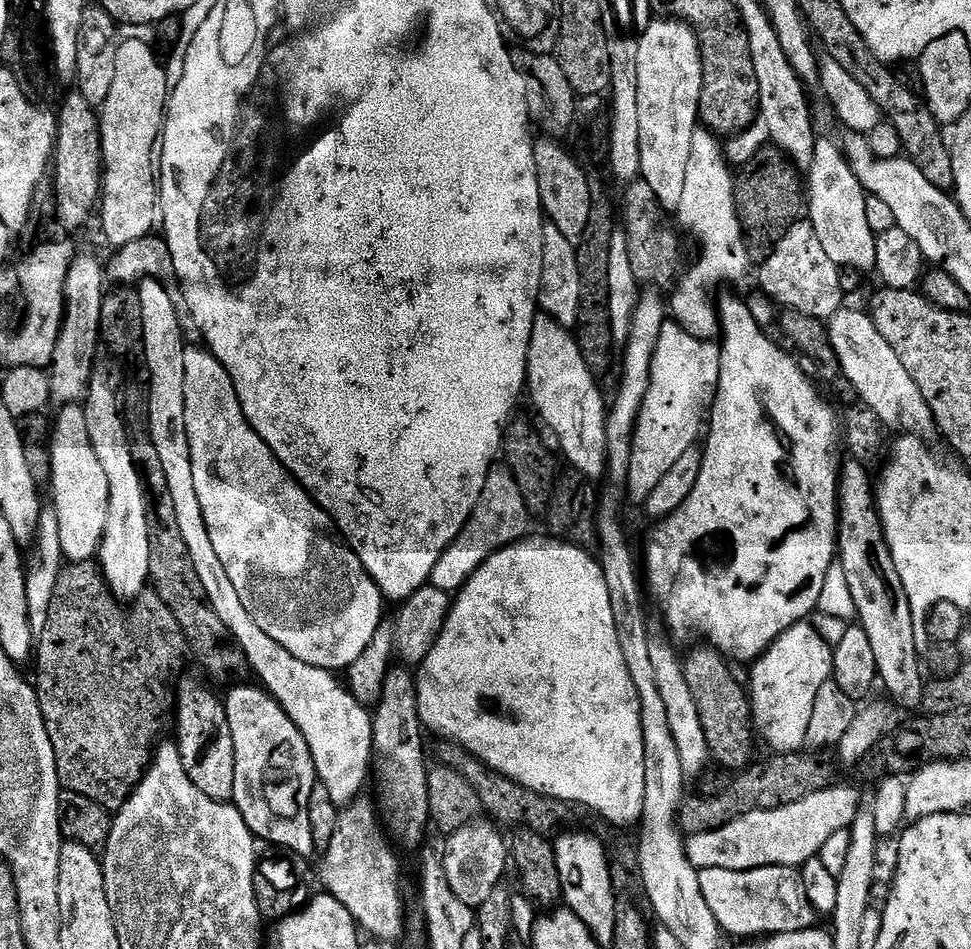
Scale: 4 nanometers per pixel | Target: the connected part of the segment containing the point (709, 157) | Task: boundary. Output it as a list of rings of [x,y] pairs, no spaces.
[[[697,129],[694,141],[691,142],[685,192],[676,210],[681,224],[698,238],[702,258],[698,266],[679,277],[678,290],[672,300],[670,298],[670,312],[688,334],[698,340],[711,341],[720,332],[719,313],[713,300],[711,302],[708,298],[700,298],[700,290],[706,285],[716,286],[722,282],[742,283],[750,272],[752,252],[737,214],[735,175],[726,159],[723,143],[707,129]]]

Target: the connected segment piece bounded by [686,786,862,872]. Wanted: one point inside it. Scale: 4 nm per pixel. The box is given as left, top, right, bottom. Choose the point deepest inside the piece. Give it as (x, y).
(788, 836)

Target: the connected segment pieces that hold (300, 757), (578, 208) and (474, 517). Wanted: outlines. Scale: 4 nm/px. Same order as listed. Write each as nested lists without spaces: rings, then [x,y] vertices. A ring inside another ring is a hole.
[[[244,684],[241,688],[232,688],[228,692],[228,696],[223,697],[224,708],[226,709],[226,718],[230,722],[230,734],[234,738],[234,794],[231,798],[231,803],[235,804],[236,809],[242,814],[242,818],[246,822],[246,826],[252,832],[252,835],[256,837],[257,841],[263,842],[264,840],[268,846],[275,846],[280,850],[287,850],[289,852],[296,853],[301,858],[309,858],[308,856],[316,856],[317,849],[314,842],[314,834],[311,833],[311,810],[314,805],[314,799],[312,799],[312,787],[317,787],[318,781],[316,778],[316,767],[312,761],[312,755],[310,750],[306,746],[306,742],[302,738],[302,734],[298,730],[298,726],[294,726],[294,722],[284,713],[282,706],[279,702],[272,699],[272,696],[263,687],[255,686],[251,688],[250,685]]]
[[[540,138],[535,141],[536,169],[540,183],[540,201],[544,204],[545,217],[551,227],[562,230],[571,244],[579,245],[588,235],[590,222],[591,196],[587,171],[576,165],[576,160],[563,148],[563,143],[552,138]]]
[[[506,466],[492,467],[488,471],[488,481],[480,495],[480,501],[476,509],[470,514],[466,526],[458,534],[458,538],[454,538],[452,545],[444,551],[442,558],[438,558],[438,566],[434,566],[434,570],[432,571],[431,587],[449,594],[459,592],[460,589],[464,587],[466,581],[468,581],[495,552],[516,543],[518,540],[525,539],[527,532],[524,531],[528,528],[528,519],[530,519],[530,513],[526,502],[522,498],[522,490],[518,486],[514,474]]]

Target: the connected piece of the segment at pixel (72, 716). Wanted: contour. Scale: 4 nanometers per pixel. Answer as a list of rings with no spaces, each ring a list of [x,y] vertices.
[[[65,563],[52,591],[48,617],[38,632],[40,677],[34,680],[42,718],[48,723],[50,742],[54,746],[61,785],[109,810],[123,806],[148,771],[156,735],[160,732],[160,719],[173,715],[178,699],[174,691],[178,684],[176,675],[184,668],[184,652],[189,651],[178,618],[174,618],[168,608],[168,601],[155,591],[145,590],[137,596],[129,612],[124,612],[124,608],[108,589],[99,563]]]

